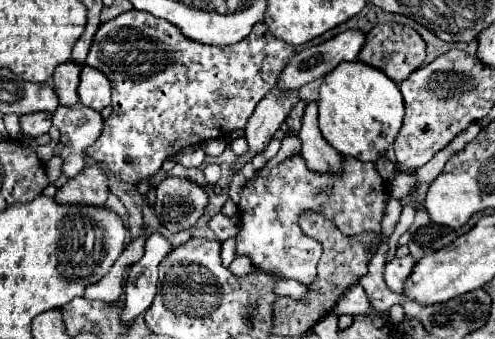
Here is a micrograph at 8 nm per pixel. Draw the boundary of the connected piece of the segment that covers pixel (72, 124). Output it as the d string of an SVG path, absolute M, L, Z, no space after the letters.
M81 102L73 104L73 106L59 106L55 112L53 112L53 124L61 130L61 140L67 140L67 146L71 148L71 154L67 156L67 160L63 162L63 174L73 178L77 176L77 172L83 170L85 166L85 150L101 136L101 130L103 130L103 118L97 110L93 108L87 108L83 106Z

